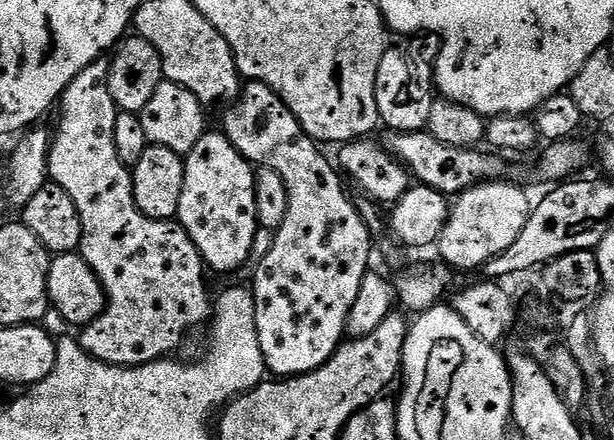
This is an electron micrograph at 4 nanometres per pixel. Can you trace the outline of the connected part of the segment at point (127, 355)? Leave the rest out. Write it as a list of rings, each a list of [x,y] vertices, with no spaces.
[[[100,61],[89,65],[63,90],[63,97],[57,104],[59,128],[53,131],[53,142],[50,144],[50,151],[48,153],[48,173],[50,182],[56,183],[61,189],[65,189],[65,193],[69,193],[69,197],[73,197],[73,205],[77,205],[77,213],[81,217],[81,225],[83,226],[83,236],[81,237],[79,251],[85,262],[93,269],[93,273],[101,281],[103,292],[107,294],[107,308],[105,308],[101,317],[97,317],[97,321],[93,321],[78,332],[77,338],[79,344],[94,359],[99,359],[102,363],[111,363],[114,367],[140,367],[142,363],[156,363],[159,359],[174,356],[176,354],[175,350],[182,345],[183,338],[194,327],[201,326],[203,322],[204,326],[212,318],[213,295],[211,299],[210,293],[207,292],[207,279],[203,276],[205,264],[199,255],[197,245],[193,245],[189,233],[185,233],[183,226],[179,222],[170,219],[150,219],[149,217],[145,217],[145,213],[141,213],[141,209],[137,209],[135,198],[133,197],[131,171],[123,164],[121,157],[117,157],[117,145],[113,142],[113,128],[117,125],[117,117],[120,110],[115,106],[113,93],[109,93],[107,74],[110,68],[110,62],[107,61]]]

